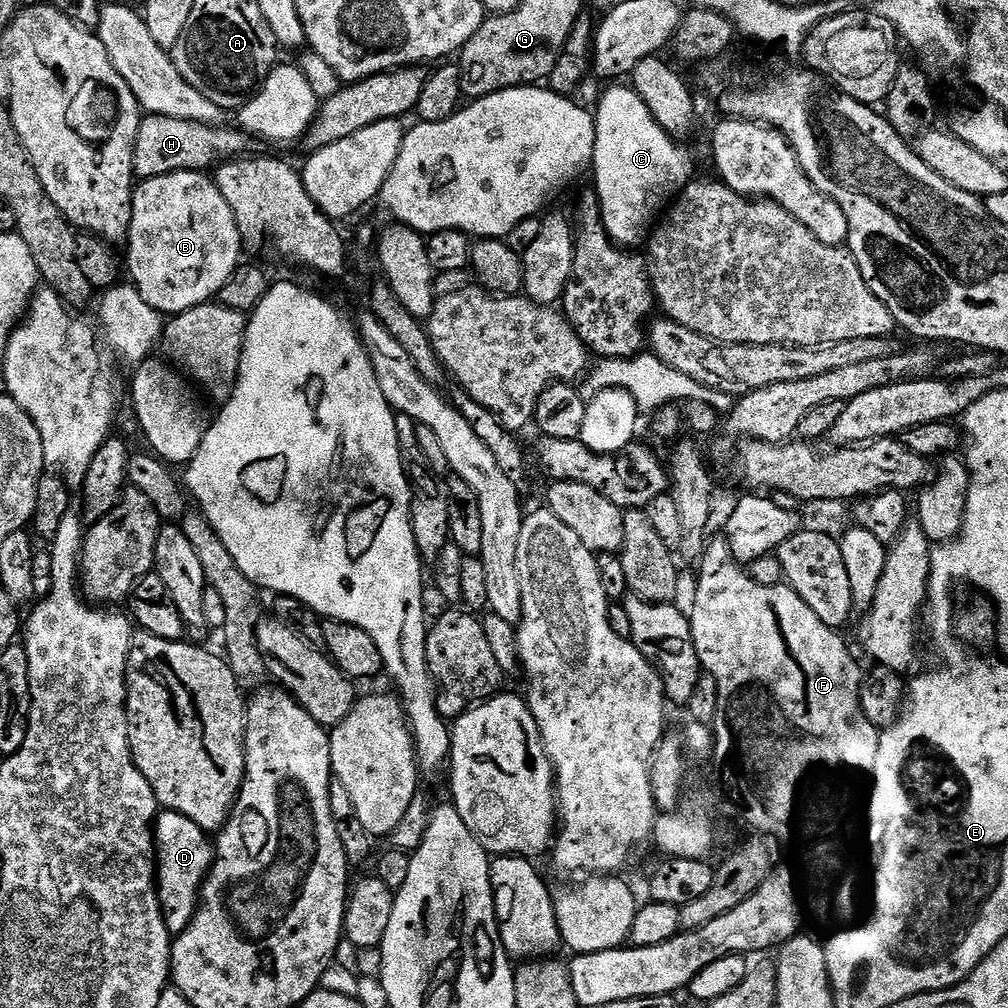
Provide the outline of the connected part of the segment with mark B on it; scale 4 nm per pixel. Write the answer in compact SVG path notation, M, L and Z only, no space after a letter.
M175 172L174 174L162 174L155 176L149 180L140 180L135 185L132 193L132 221L128 227L128 238L126 241L126 249L128 248L128 264L126 260L126 272L130 277L130 283L133 288L138 290L138 294L158 313L175 314L177 312L185 312L199 304L209 303L213 298L219 297L222 286L226 286L226 282L236 269L242 263L240 257L240 248L242 249L242 241L240 239L240 231L234 222L234 214L230 210L230 206L226 202L226 198L222 198L222 194L218 190L215 179L211 175L202 172Z

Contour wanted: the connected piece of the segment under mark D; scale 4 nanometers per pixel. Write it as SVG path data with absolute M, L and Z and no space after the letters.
M161 811L154 821L156 841L156 893L160 895L160 909L164 911L164 921L168 935L181 936L190 926L202 895L204 879L212 869L214 844L209 833L202 831L197 824L190 822L177 812Z

